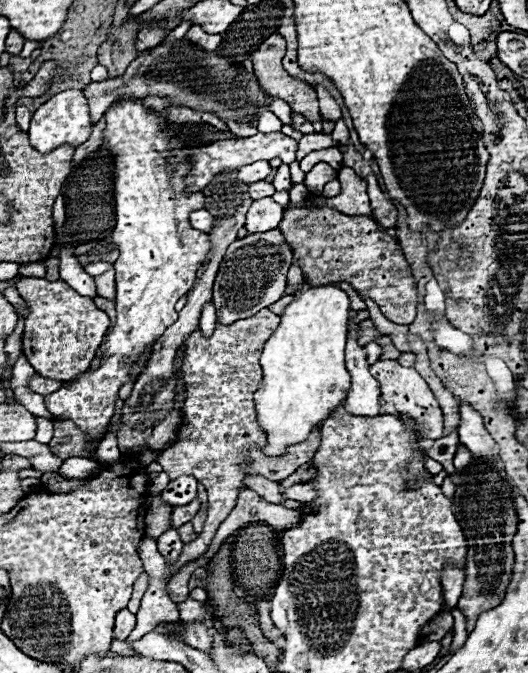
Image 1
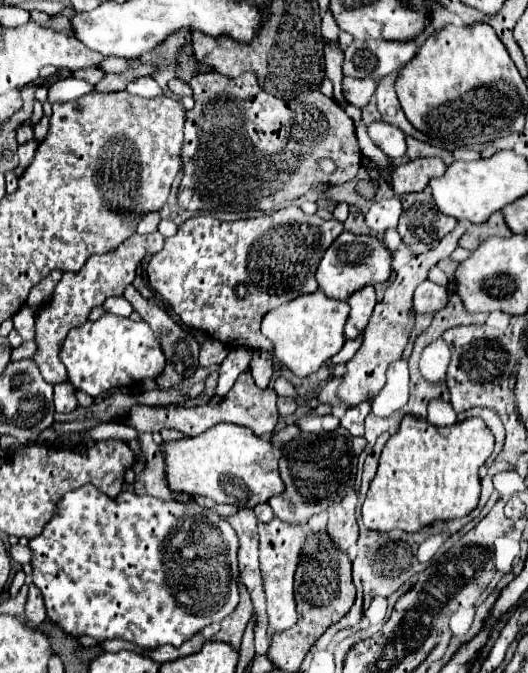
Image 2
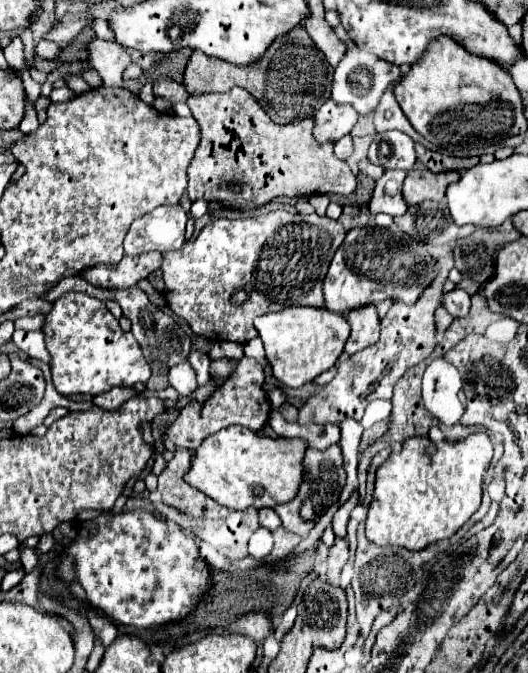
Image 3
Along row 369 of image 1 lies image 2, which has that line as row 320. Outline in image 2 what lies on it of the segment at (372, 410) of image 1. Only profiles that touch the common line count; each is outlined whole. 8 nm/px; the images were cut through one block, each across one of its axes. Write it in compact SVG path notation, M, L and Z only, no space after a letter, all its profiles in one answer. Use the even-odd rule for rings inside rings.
M366 286L366 288L362 288L362 292L354 292L354 296L350 296L348 304L350 304L350 316L344 326L344 334L346 334L346 338L356 338L366 328L366 324L372 316L372 310L376 306L374 286Z

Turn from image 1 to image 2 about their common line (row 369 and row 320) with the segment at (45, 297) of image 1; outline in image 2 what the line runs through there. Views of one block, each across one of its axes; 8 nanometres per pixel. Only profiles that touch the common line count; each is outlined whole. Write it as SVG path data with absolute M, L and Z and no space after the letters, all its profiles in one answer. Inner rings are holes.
M154 232L154 234L148 234L148 236L132 234L114 252L100 254L100 256L90 256L90 260L82 266L82 270L62 274L62 278L56 284L50 300L46 300L36 312L36 336L34 336L34 342L36 342L38 350L36 350L36 354L32 358L38 364L42 376L44 376L44 380L48 384L54 386L54 384L70 382L68 376L66 376L66 368L64 368L64 364L60 360L62 340L66 340L66 334L70 332L70 328L88 322L88 314L92 312L92 308L102 306L106 298L122 296L124 288L128 284L132 284L140 260L146 254L160 252L162 246L164 246L164 238L162 238L160 232Z

